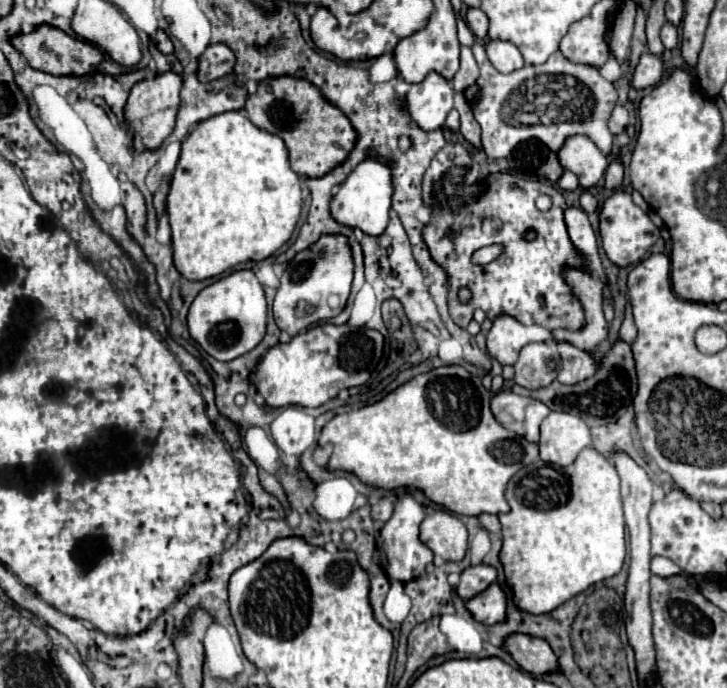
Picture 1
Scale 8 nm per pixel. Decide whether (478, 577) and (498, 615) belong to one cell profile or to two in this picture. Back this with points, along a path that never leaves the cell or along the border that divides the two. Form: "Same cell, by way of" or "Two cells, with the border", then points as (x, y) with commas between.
Two cells, with the border (465, 602), (468, 601), (468, 599), (472, 599), (472, 597), (478, 595), (478, 593), (483, 593), (492, 583), (496, 582)

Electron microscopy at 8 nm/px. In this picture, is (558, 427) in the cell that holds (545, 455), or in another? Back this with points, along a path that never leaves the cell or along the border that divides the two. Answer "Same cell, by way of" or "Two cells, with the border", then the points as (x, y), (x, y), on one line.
Same cell, by way of (552, 442)

